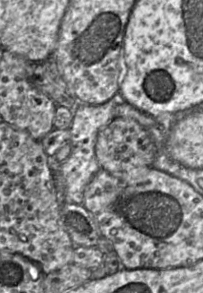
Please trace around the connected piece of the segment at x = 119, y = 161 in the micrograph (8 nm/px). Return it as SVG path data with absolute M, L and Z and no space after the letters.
M115 117L98 133L95 154L101 169L109 173L124 172L152 167L155 145L136 120Z

